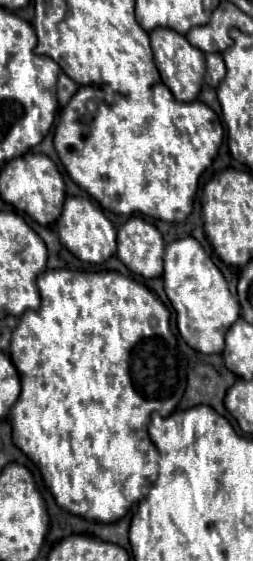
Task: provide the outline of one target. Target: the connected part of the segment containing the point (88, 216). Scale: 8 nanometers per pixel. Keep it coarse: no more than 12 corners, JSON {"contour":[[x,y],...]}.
{"contour":[[68,196],[54,228],[82,262],[116,254],[116,228],[88,198]]}

